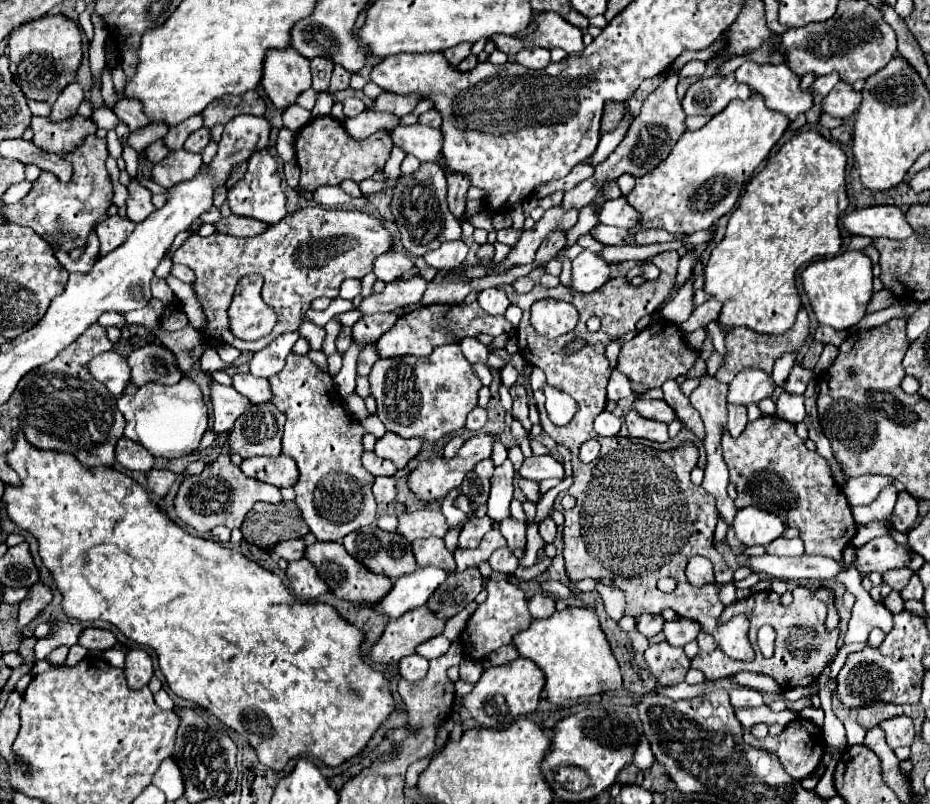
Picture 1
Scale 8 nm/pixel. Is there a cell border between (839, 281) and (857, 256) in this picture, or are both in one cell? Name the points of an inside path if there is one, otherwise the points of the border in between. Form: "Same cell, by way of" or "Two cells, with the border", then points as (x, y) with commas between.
Same cell, by way of (857, 267)

